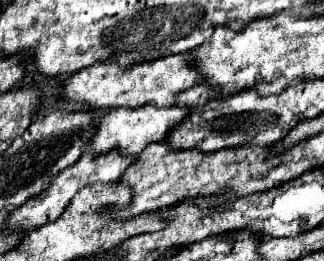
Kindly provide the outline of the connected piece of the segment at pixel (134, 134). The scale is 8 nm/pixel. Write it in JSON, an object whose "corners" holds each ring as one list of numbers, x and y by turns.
{"corners":[[150,103,142,105,142,107,136,107,136,109,112,109,104,117,100,117,98,131,92,137,90,147,96,153,108,153,114,145,118,145,122,155,138,155,140,149,144,149,146,145,168,139,168,133,172,129,176,129,188,117,188,113,190,113,190,107,186,107,186,105,184,107,176,105,176,107,158,109]]}

